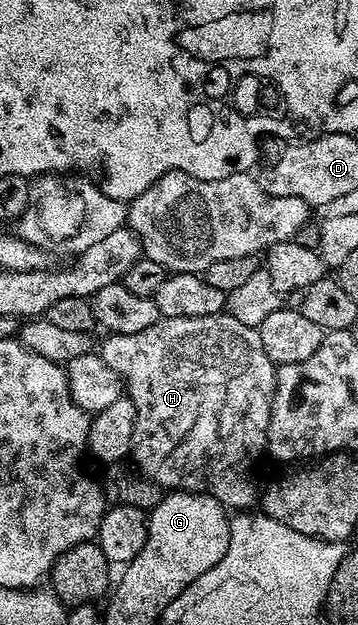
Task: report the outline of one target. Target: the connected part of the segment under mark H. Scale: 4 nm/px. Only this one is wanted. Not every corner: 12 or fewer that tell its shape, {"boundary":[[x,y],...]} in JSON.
{"boundary":[[256,327],[107,334],[133,462],[243,512],[275,363]]}

